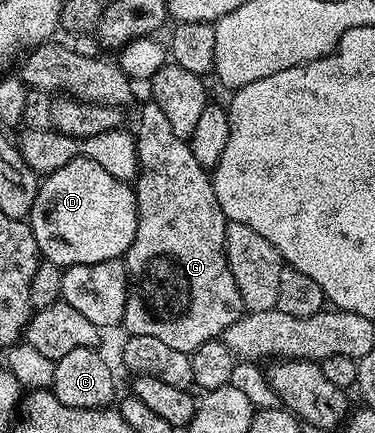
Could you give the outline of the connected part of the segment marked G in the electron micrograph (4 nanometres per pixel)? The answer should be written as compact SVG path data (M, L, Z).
M147 102L138 112L138 128L133 129L138 150L138 175L133 185L138 203L136 238L125 254L126 275L130 289L126 292L126 309L122 324L131 336L148 334L181 352L192 353L204 342L217 340L232 322L244 315L236 278L228 270L226 257L226 225L220 202L216 202L211 173L196 162L189 143L182 140L168 123L160 106Z

